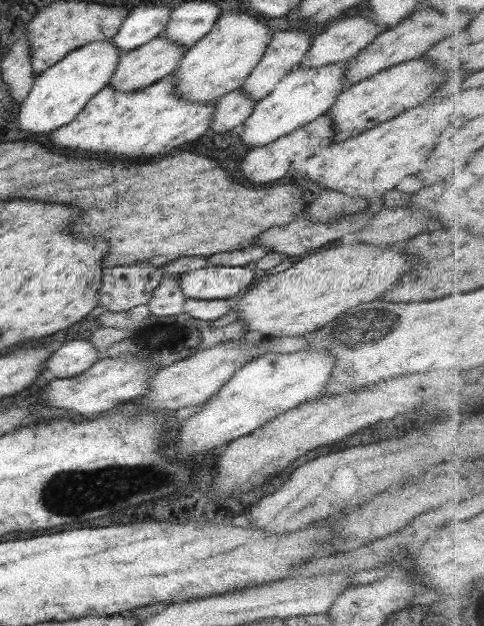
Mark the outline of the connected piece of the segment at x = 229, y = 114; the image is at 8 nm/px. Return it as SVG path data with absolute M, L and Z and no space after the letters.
M235 89L217 99L216 111L212 124L207 131L225 132L231 128L239 128L249 118L256 102L241 89Z

